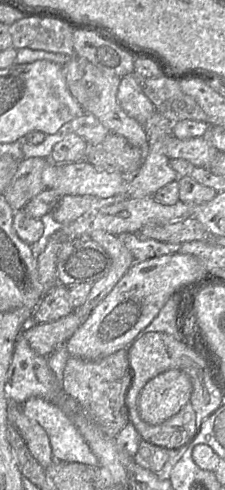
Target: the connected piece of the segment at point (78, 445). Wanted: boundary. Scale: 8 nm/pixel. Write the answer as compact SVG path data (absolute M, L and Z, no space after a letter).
M32 397L21 405L21 410L46 431L53 462L75 462L98 466L97 457L59 405L41 397Z

